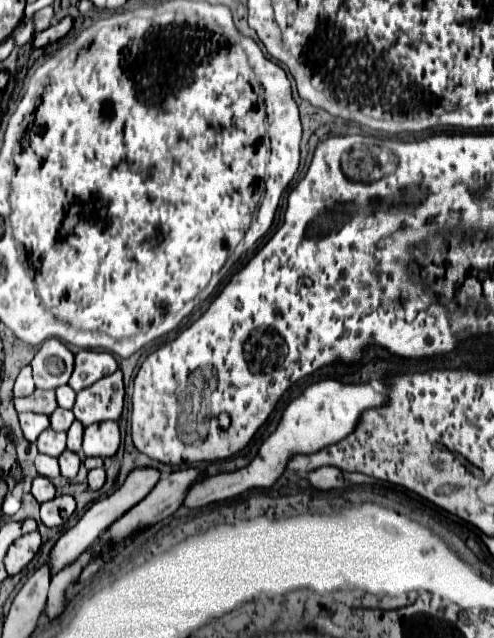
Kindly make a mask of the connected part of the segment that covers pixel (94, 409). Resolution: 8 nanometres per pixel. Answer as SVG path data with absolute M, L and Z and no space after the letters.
M117 370L111 376L105 376L93 386L79 392L77 402L73 406L73 414L77 420L83 422L83 426L105 420L117 422L123 412L123 398L123 372Z

